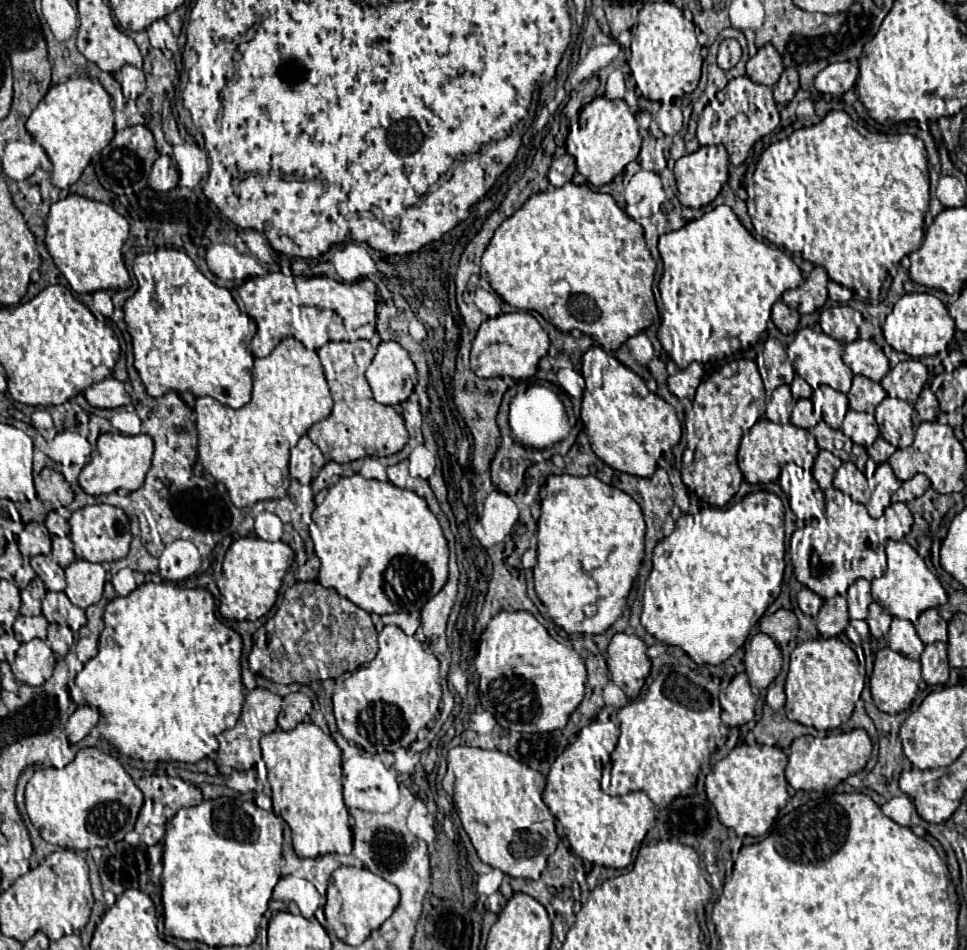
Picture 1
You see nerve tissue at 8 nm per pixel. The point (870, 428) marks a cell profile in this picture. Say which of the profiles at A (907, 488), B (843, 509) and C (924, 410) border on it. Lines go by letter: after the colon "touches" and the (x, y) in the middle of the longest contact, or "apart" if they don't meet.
A: apart
B: apart
C: apart

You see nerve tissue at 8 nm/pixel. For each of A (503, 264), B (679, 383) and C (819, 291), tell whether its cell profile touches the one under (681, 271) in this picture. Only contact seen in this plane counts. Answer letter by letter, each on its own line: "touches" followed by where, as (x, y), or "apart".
A: touches (656, 306)
B: touches (691, 363)
C: touches (792, 288)

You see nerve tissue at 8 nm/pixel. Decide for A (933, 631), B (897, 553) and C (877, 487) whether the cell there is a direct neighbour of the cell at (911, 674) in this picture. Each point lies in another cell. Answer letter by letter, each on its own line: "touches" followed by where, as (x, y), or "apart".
A: apart
B: apart
C: apart

